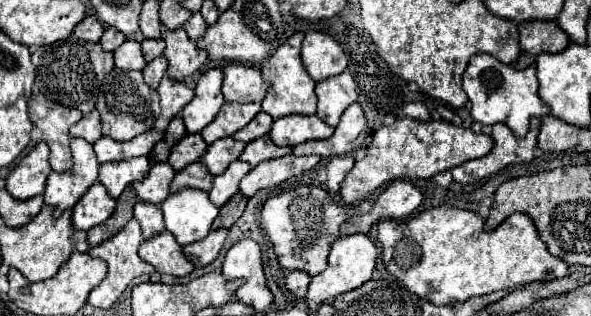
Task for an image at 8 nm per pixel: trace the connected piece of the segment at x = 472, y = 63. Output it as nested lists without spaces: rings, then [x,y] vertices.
[[[475,54],[469,60],[467,70],[463,72],[463,90],[471,102],[471,116],[481,124],[507,124],[515,136],[525,136],[529,130],[531,116],[549,114],[549,106],[541,104],[539,98],[539,80],[535,74],[535,66],[525,70],[517,70],[511,64],[503,64],[489,54]]]

